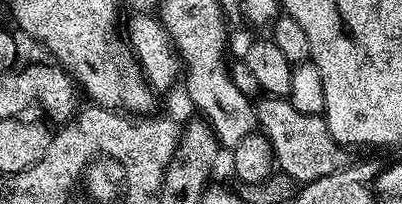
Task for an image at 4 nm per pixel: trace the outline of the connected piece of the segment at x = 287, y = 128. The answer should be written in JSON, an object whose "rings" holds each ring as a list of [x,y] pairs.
{"rings":[[[268,95],[258,96],[255,108],[260,132],[273,149],[276,168],[295,183],[323,179],[323,175],[331,175],[346,168],[346,150],[331,135],[324,116],[303,115],[303,111],[295,111],[295,107],[286,98]]]}

